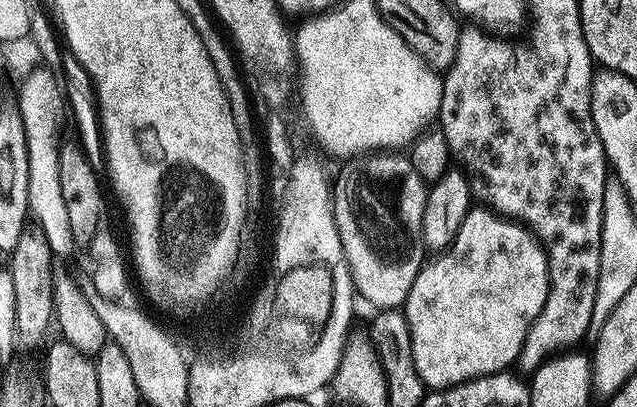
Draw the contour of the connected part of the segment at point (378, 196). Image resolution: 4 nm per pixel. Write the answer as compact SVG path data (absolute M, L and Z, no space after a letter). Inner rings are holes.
M375 151L347 160L343 165L346 166L339 171L338 178L332 181L332 204L338 228L337 244L342 245L342 253L346 256L344 264L350 271L355 294L375 305L373 308L378 311L405 306L408 291L412 291L412 283L416 283L416 275L424 264L422 224L427 182L416 175L409 156L394 151Z

